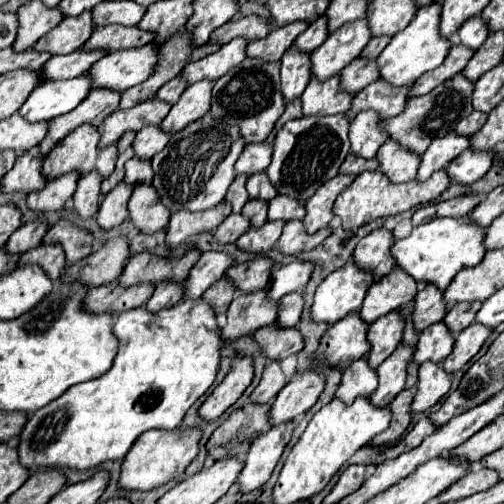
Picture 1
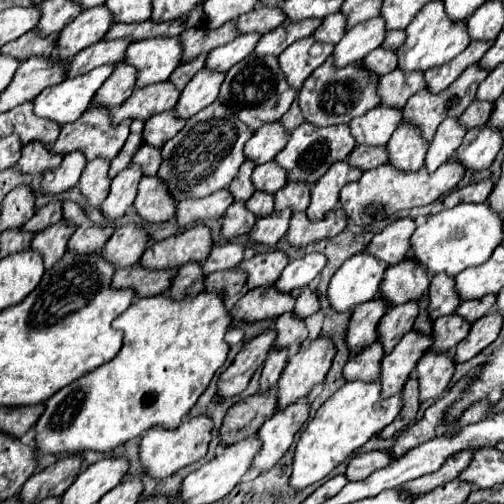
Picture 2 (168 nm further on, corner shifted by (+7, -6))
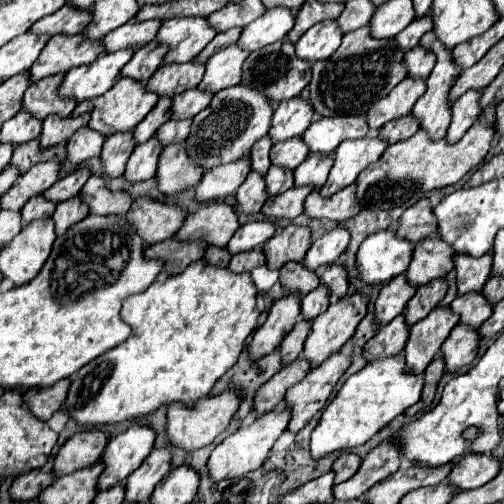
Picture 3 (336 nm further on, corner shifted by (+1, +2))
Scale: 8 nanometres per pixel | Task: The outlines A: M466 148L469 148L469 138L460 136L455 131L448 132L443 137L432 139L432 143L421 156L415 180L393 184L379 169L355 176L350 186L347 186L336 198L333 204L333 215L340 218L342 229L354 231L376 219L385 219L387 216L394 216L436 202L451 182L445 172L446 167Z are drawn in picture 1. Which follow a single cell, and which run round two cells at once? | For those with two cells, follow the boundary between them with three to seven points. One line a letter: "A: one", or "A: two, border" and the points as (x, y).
A: two, border (444, 170), (434, 171), (424, 181), (415, 180)

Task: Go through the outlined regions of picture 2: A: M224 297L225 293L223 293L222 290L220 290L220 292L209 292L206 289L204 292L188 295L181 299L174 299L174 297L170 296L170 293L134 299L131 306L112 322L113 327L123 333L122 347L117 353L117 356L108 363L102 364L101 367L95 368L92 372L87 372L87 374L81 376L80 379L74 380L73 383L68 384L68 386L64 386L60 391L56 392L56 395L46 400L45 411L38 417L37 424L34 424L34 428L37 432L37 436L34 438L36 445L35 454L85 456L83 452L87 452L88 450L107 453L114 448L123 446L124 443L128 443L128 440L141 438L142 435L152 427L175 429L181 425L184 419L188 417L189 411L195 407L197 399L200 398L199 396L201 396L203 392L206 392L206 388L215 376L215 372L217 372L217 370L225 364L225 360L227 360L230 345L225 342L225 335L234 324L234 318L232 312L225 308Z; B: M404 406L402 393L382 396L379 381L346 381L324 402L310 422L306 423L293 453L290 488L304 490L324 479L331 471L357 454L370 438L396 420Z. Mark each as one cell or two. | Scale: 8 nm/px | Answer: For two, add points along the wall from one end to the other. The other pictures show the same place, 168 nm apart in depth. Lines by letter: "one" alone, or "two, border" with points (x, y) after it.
A: one
B: one

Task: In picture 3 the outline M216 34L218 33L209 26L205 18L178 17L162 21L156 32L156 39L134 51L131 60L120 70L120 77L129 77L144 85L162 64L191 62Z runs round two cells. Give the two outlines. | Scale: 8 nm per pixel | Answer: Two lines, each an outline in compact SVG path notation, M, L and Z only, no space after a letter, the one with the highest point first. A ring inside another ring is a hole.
M178 17L162 21L156 42L167 47L162 64L191 62L218 34L205 18Z
M153 39L150 44L145 44L143 48L134 51L131 60L120 70L120 77L129 77L144 85L157 71L157 68L162 66L167 49L164 45L158 44L156 39Z

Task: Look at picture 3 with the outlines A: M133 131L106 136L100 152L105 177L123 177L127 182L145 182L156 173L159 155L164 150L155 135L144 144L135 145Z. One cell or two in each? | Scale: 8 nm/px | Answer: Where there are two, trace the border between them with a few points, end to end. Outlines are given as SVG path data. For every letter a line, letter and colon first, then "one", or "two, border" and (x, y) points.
A: two, border (136, 145), (128, 157), (122, 175)

